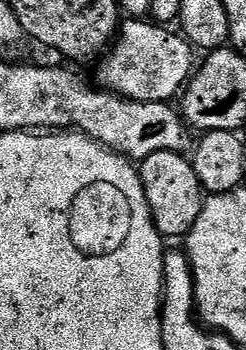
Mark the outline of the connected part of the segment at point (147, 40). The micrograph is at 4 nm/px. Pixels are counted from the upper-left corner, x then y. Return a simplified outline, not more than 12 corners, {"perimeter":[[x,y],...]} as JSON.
{"perimeter":[[147,19],[124,20],[98,84],[128,101],[170,102],[192,46]]}

